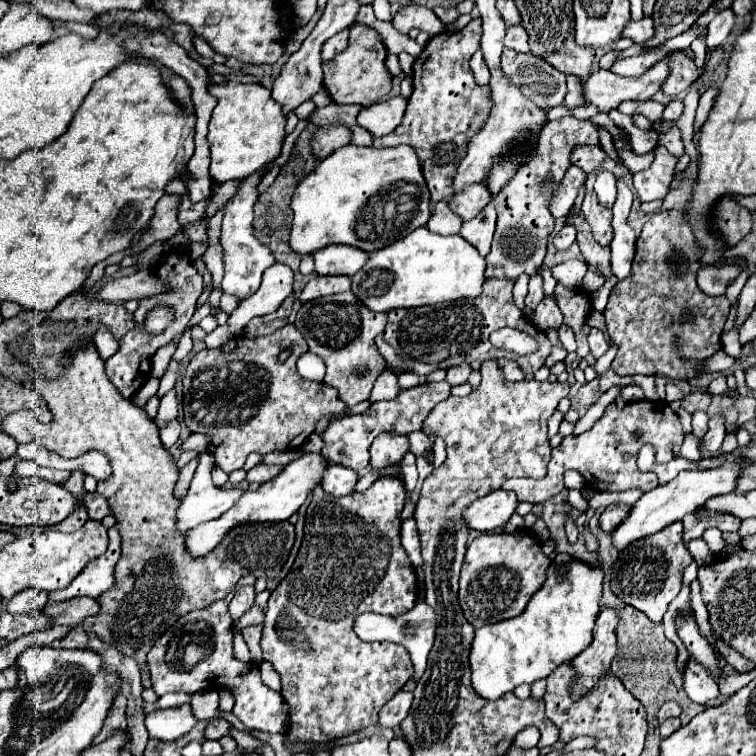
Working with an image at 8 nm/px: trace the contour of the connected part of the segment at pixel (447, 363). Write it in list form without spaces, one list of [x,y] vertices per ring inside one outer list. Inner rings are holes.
[[[490,278],[484,282],[484,290],[478,298],[466,298],[466,300],[454,300],[434,306],[422,306],[422,308],[400,308],[394,312],[388,312],[388,324],[384,332],[376,338],[376,346],[388,366],[400,368],[404,372],[414,374],[430,374],[434,370],[448,370],[452,366],[462,364],[462,358],[466,364],[474,360],[490,360],[490,358],[512,358],[518,362],[520,370],[524,374],[534,374],[540,366],[544,366],[546,356],[552,350],[552,344],[548,336],[536,328],[512,302],[512,282],[510,280],[498,280]],[[512,326],[518,330],[528,332],[538,340],[538,350],[528,356],[516,356],[508,350],[494,350],[490,344],[490,334],[498,328]]]

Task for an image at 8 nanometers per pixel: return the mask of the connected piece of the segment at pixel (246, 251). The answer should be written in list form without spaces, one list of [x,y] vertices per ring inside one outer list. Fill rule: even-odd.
[[[258,170],[256,174],[248,176],[246,180],[242,180],[242,186],[238,190],[238,194],[226,204],[226,216],[222,220],[222,236],[220,236],[220,244],[224,248],[224,280],[222,280],[222,290],[224,294],[232,294],[238,300],[244,300],[248,296],[252,296],[262,280],[262,274],[266,268],[270,268],[272,264],[276,264],[274,254],[270,252],[270,248],[266,248],[262,242],[256,240],[254,236],[254,202],[256,202],[256,186],[260,182],[262,170]]]

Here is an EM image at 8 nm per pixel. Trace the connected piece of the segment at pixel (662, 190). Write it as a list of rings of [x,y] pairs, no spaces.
[[[656,146],[656,158],[650,168],[634,174],[634,188],[638,192],[640,202],[664,200],[668,194],[668,186],[674,176],[676,158],[668,154],[666,148]]]

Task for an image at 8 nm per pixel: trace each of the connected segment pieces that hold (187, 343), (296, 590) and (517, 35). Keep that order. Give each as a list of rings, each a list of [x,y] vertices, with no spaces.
[[[189,326],[181,336],[172,360],[181,361],[186,358],[191,352],[193,345],[191,338],[191,328],[192,326]]]
[[[382,476],[378,478],[368,490],[364,492],[354,492],[350,496],[342,496],[342,498],[334,498],[334,496],[326,496],[322,492],[322,488],[318,486],[312,494],[312,500],[308,504],[306,510],[306,526],[304,526],[304,542],[300,546],[300,552],[296,556],[296,562],[292,566],[292,570],[288,572],[288,576],[278,584],[278,588],[272,592],[270,600],[268,600],[268,610],[266,610],[266,618],[264,618],[264,630],[262,630],[262,652],[264,652],[264,660],[272,662],[274,670],[280,674],[282,678],[282,696],[284,700],[290,704],[290,730],[288,730],[288,742],[312,742],[312,744],[328,744],[334,738],[342,738],[348,734],[354,734],[362,728],[368,728],[372,724],[378,722],[378,712],[380,708],[410,680],[412,676],[412,662],[410,656],[406,652],[406,648],[392,644],[392,642],[364,642],[356,636],[354,632],[354,620],[362,614],[362,612],[376,612],[376,614],[384,614],[384,616],[400,616],[404,612],[408,612],[418,596],[418,588],[416,588],[416,574],[414,568],[400,544],[400,512],[406,504],[406,488],[404,488],[404,480],[398,476]]]
[[[514,24],[506,30],[506,38],[504,38],[504,46],[506,48],[512,48],[516,52],[530,52],[528,48],[528,34],[526,30],[522,28],[522,24]]]

